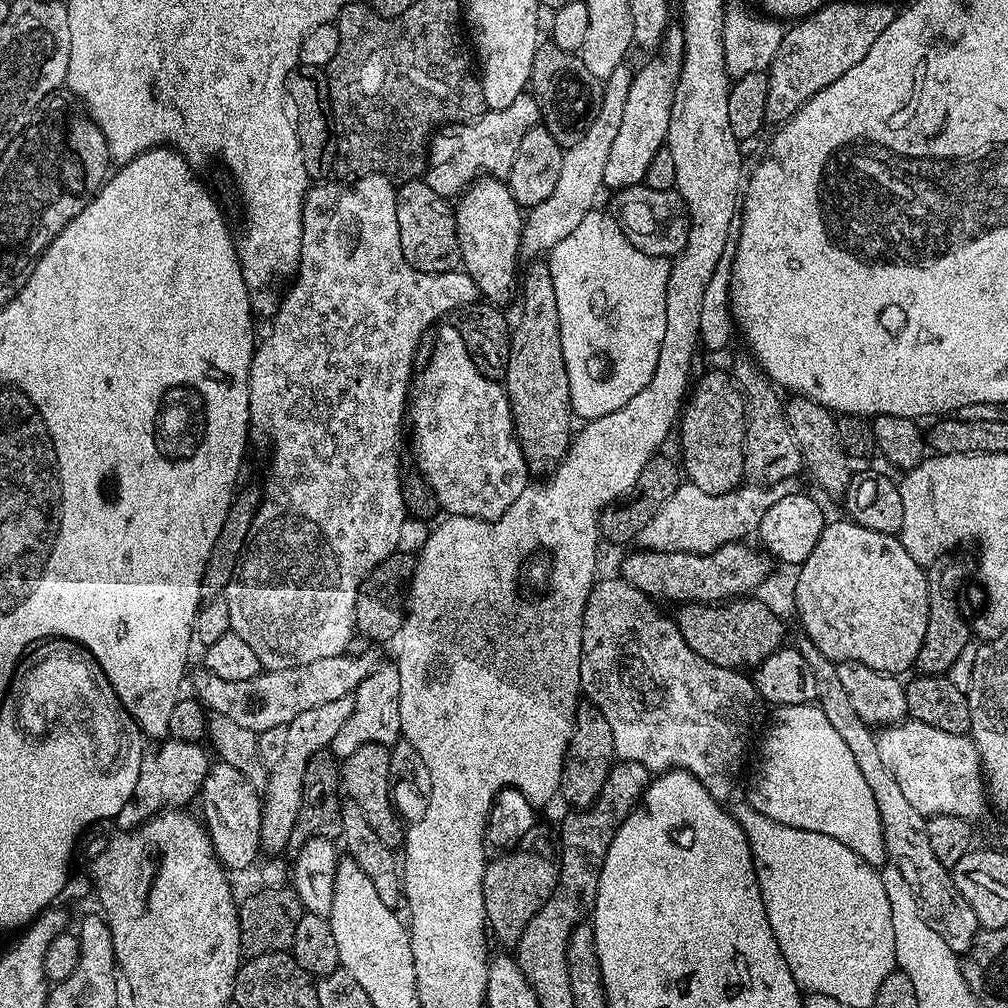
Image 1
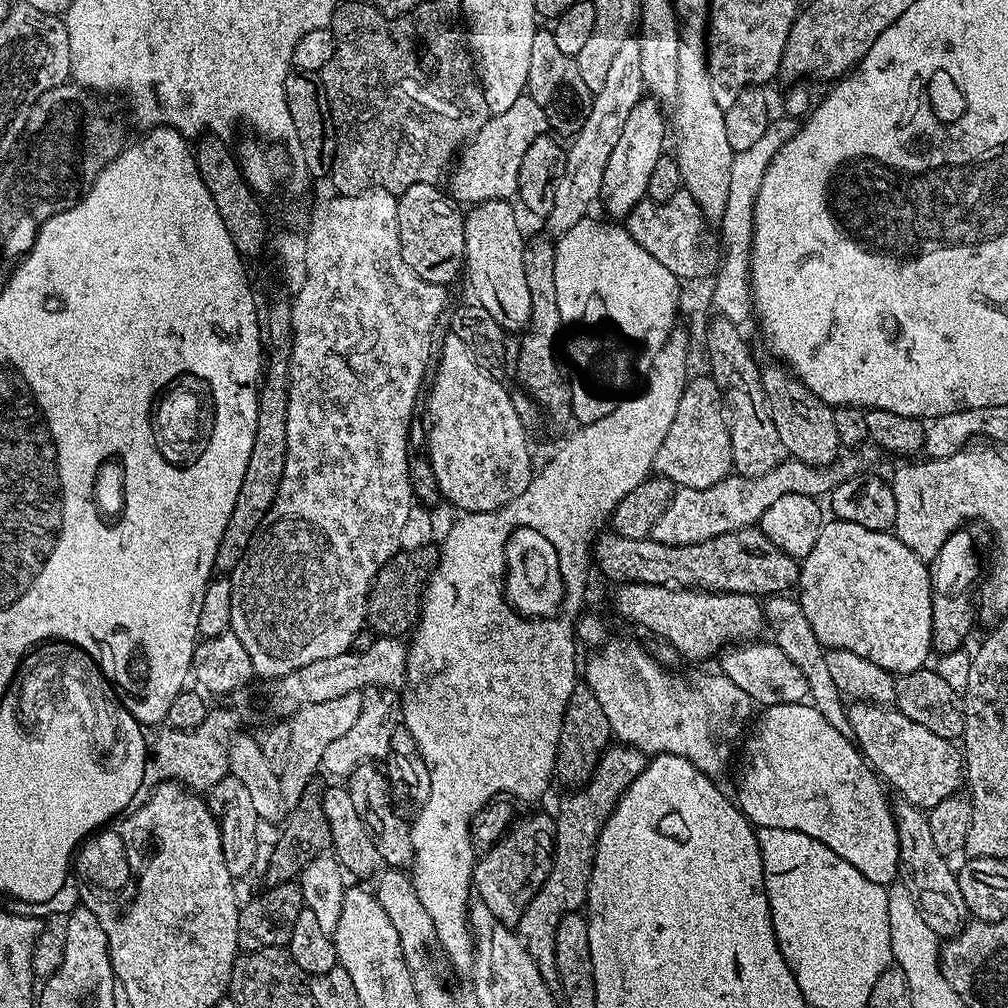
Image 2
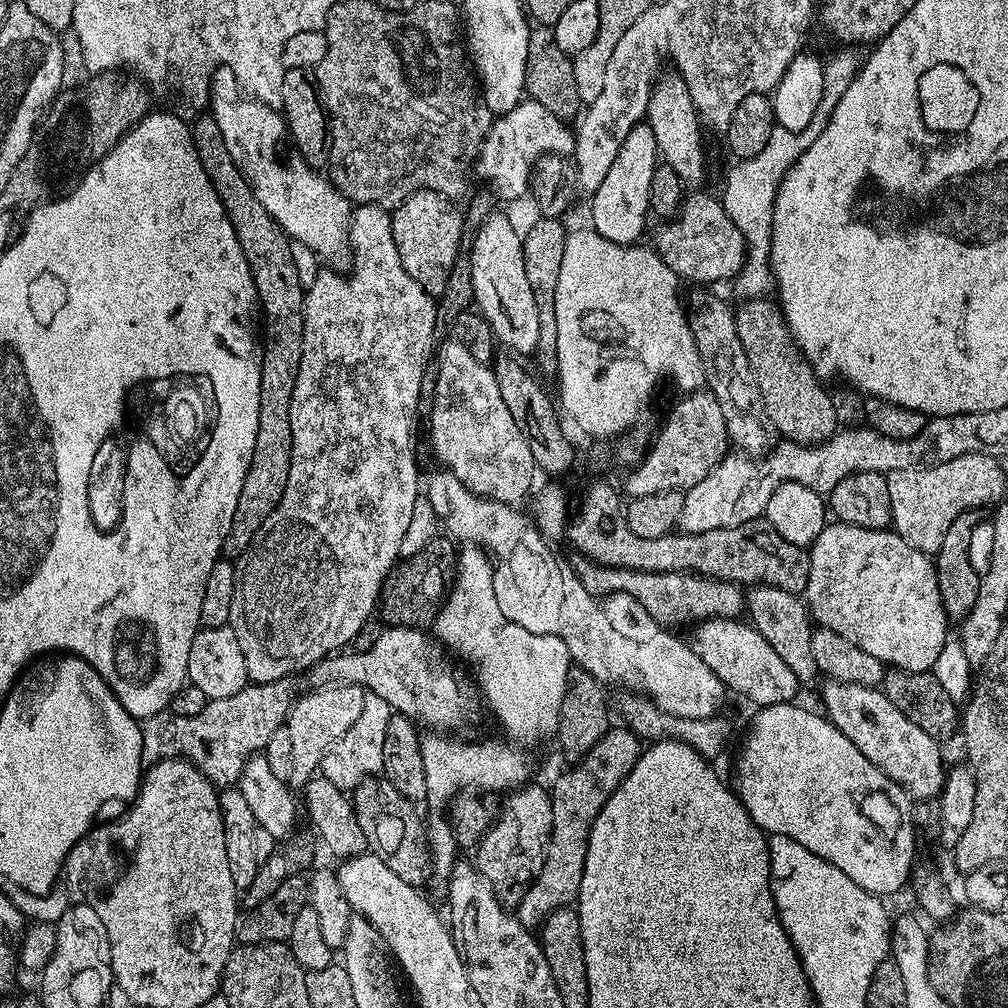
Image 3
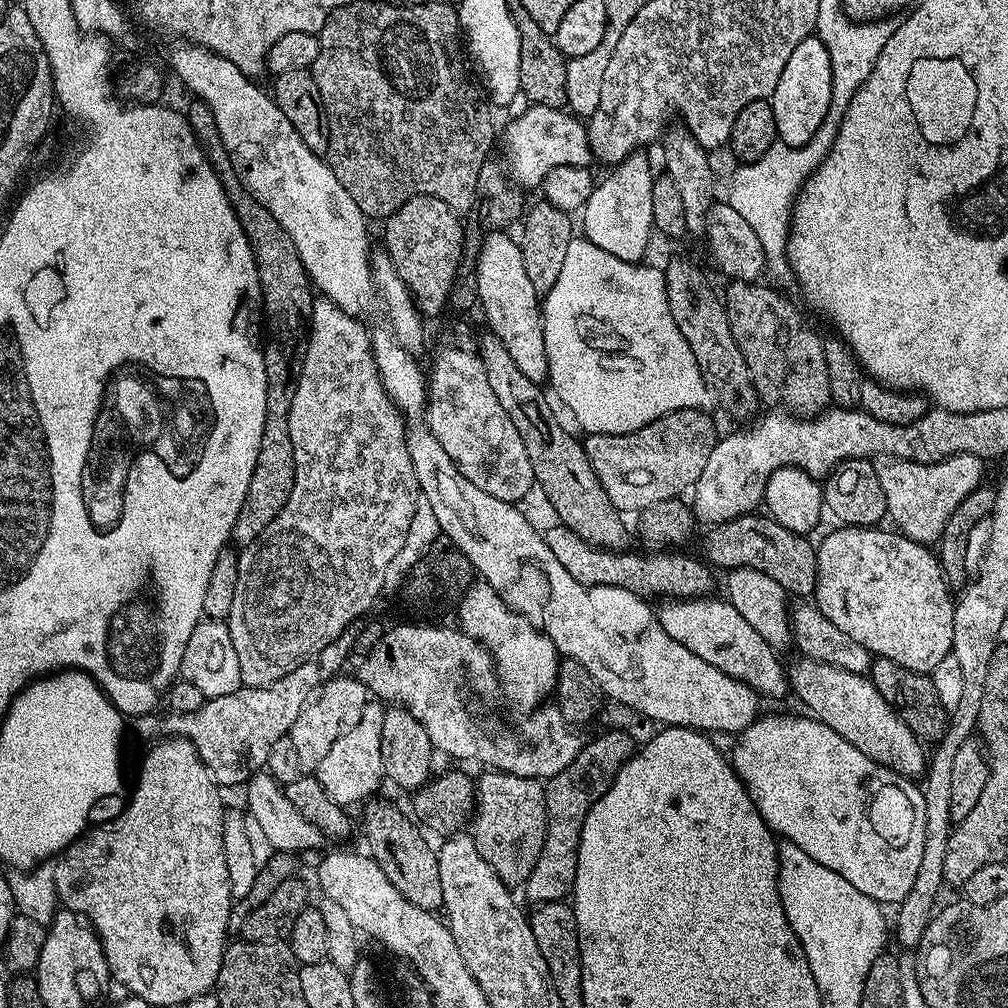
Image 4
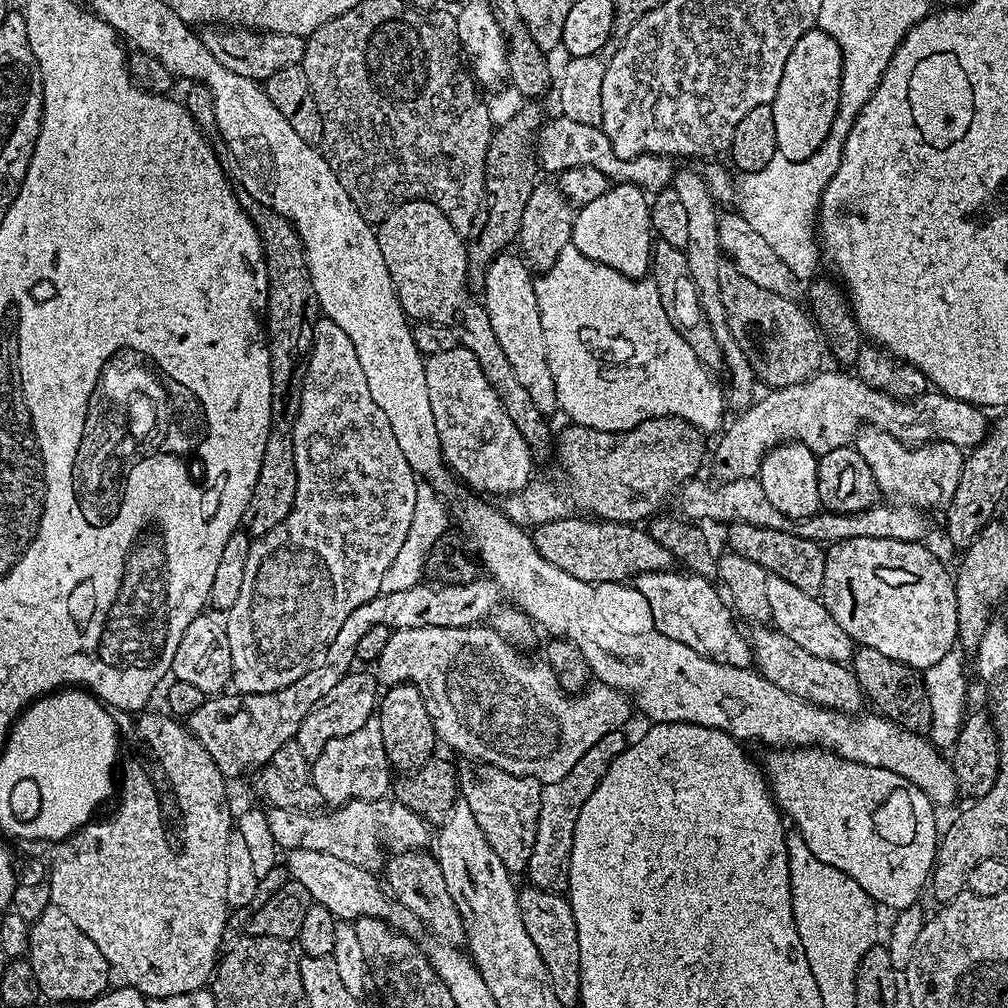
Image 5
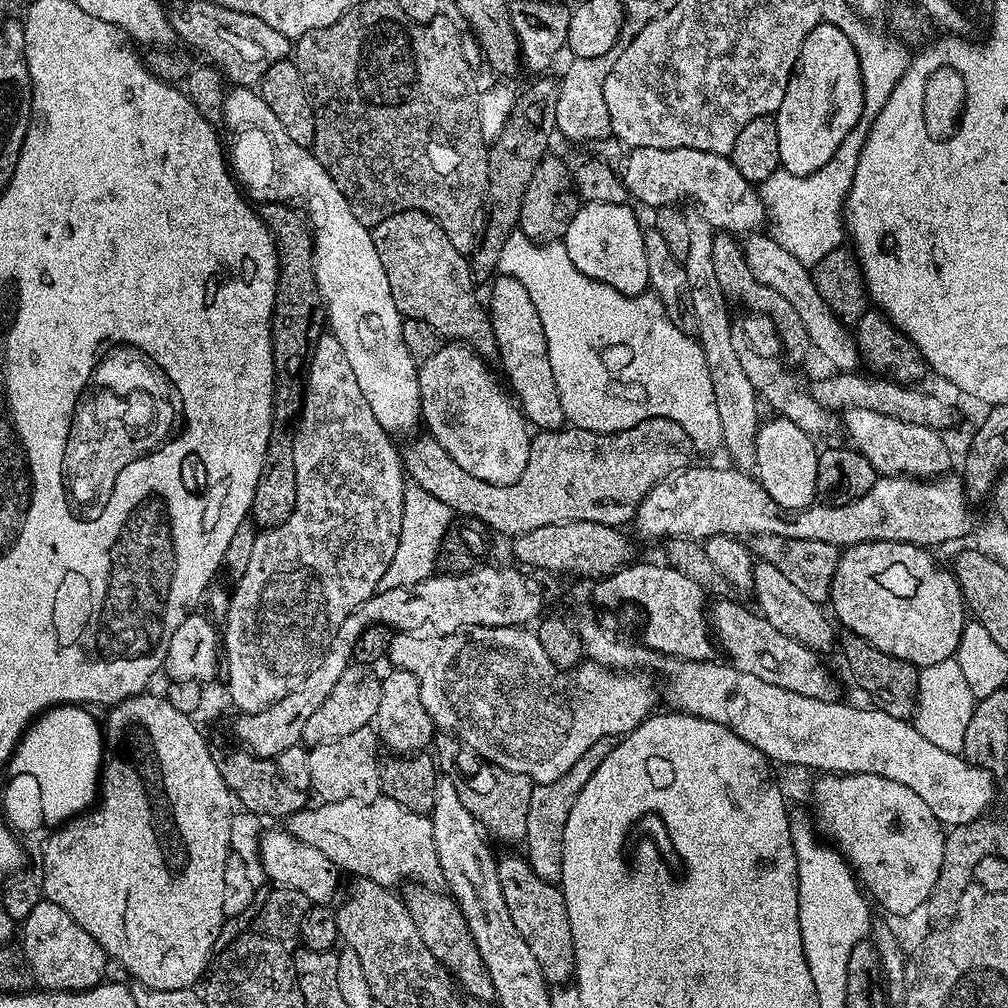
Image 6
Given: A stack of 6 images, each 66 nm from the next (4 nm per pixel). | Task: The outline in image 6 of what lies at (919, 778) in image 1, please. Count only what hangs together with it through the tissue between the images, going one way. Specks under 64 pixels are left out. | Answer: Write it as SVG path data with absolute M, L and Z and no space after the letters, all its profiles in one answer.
M720 598L713 603L716 604L713 608L711 605L710 632L719 651L721 648L728 655L725 657L735 668L762 678L762 682L774 682L774 686L782 686L782 690L794 690L794 694L802 694L806 698L837 699L836 684L817 653L794 638L786 638L782 630L774 630L774 626L770 626L765 616L732 599Z

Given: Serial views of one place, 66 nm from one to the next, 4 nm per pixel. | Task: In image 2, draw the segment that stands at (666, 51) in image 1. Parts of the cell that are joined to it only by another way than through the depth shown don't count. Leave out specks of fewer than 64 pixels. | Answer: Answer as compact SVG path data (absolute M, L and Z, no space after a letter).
M644 98L640 103L630 110L630 118L626 118L626 126L622 126L622 135L618 137L618 143L614 145L614 150L610 153L610 162L606 162L606 170L602 174L602 186L600 187L599 199L604 200L604 208L609 212L609 217L624 218L629 212L638 206L640 200L645 199L650 186L650 173L654 170L655 164L660 156L665 155L664 148L664 116L661 105L655 99Z

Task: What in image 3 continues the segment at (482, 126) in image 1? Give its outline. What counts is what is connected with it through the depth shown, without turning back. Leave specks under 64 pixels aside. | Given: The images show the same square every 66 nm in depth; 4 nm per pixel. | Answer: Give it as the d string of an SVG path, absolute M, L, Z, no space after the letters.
M531 98L521 99L518 106L501 113L487 132L474 165L480 176L504 200L526 196L531 185L533 166L543 156L567 157L575 151L575 131L563 120L551 114L546 106Z

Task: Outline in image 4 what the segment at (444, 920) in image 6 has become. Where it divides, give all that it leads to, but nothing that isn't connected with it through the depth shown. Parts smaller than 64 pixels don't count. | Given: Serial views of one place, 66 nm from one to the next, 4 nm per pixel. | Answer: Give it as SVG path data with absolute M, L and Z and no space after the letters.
M369 799L363 805L363 808L365 807L364 836L368 839L369 848L367 851L372 859L378 862L378 866L382 866L382 874L386 874L386 878L390 878L390 882L394 882L394 886L398 886L402 896L414 902L414 906L422 906L422 910L427 912L443 909L437 849L431 848L424 841L423 834L425 833L421 831L417 821L407 811L404 813L398 805L380 799Z

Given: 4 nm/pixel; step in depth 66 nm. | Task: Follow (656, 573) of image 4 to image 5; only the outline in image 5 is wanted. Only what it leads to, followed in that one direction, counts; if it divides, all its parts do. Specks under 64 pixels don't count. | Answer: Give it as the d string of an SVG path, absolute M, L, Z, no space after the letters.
M569 514L561 520L535 525L530 535L546 562L554 562L558 570L566 570L566 574L574 574L574 578L587 584L619 584L644 572L667 572L674 564L670 550L654 542L651 534L636 524L615 524L612 520Z

